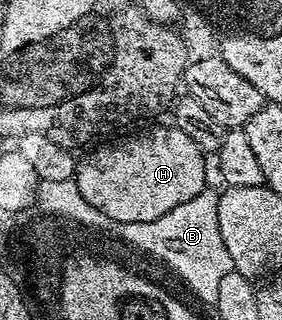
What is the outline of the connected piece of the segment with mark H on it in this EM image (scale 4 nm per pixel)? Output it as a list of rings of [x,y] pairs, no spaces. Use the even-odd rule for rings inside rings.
[[[174,125],[168,127],[152,127],[149,131],[144,131],[141,135],[132,135],[129,139],[120,139],[117,143],[108,143],[105,147],[100,147],[88,160],[81,162],[76,168],[74,176],[75,190],[82,197],[86,197],[86,201],[90,205],[94,205],[94,209],[98,209],[113,224],[122,223],[141,223],[142,221],[154,221],[158,217],[162,217],[162,213],[170,213],[170,209],[174,209],[178,205],[182,205],[186,201],[190,201],[190,197],[197,195],[199,191],[205,190],[204,183],[204,159],[205,152],[198,149],[198,145],[194,145],[194,141],[190,141],[190,137],[186,137],[186,133],[182,133]]]

